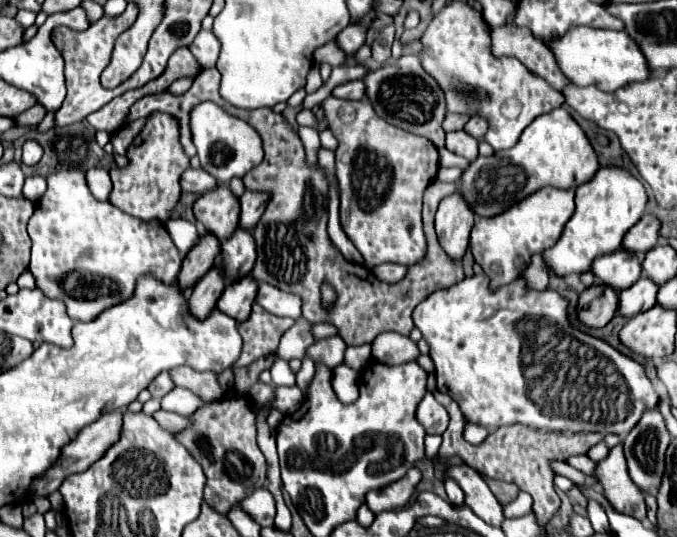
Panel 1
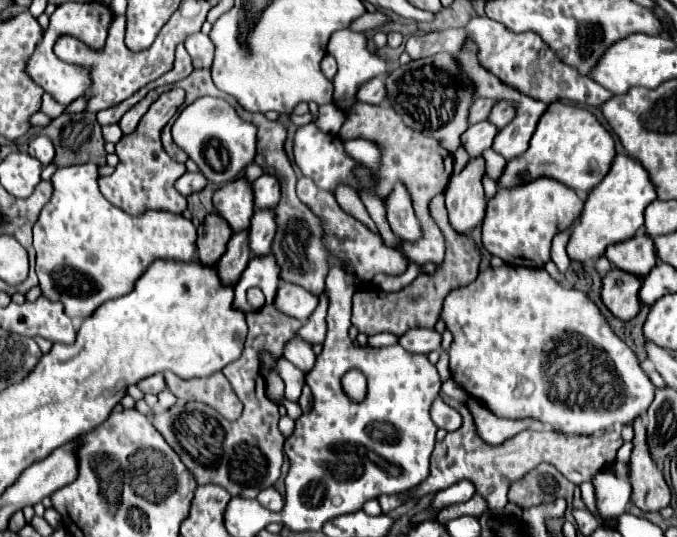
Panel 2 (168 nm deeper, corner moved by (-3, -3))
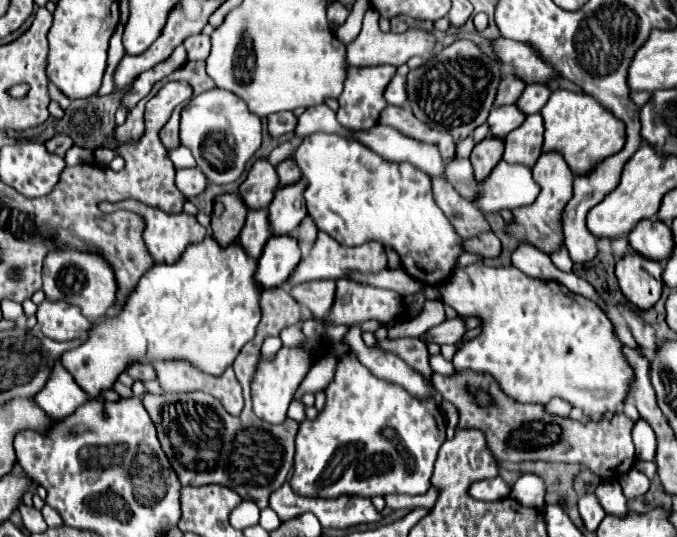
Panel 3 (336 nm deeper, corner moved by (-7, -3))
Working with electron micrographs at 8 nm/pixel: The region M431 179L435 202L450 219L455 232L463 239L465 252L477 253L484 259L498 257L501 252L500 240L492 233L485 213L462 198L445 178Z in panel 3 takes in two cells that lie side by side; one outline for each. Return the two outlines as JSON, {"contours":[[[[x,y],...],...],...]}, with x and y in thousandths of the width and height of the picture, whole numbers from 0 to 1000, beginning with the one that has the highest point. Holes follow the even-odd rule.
{"contours":[[[[651,330],[637,333],[644,380],[665,408],[672,432],[682,445],[697,445],[709,436],[727,432],[716,397],[693,372],[682,369],[662,335]]],[[[727,432],[697,445],[684,445],[684,456],[687,469],[705,471],[715,482],[736,479],[740,469],[739,447]]]]}

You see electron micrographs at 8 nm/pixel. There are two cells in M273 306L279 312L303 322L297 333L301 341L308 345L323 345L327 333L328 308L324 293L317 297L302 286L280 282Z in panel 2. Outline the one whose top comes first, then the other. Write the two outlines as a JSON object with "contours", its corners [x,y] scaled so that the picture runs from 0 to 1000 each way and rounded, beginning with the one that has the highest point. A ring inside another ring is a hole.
{"contours":[[[[414,525],[405,553],[403,570],[412,581],[452,601],[455,590],[470,570],[470,561],[471,553],[464,551],[446,533]]],[[[474,546],[470,570],[467,570],[459,588],[455,590],[452,601],[448,601],[443,615],[440,615],[439,626],[442,626],[445,635],[452,637],[455,642],[477,642],[483,620],[483,574],[484,561],[479,546]]]]}

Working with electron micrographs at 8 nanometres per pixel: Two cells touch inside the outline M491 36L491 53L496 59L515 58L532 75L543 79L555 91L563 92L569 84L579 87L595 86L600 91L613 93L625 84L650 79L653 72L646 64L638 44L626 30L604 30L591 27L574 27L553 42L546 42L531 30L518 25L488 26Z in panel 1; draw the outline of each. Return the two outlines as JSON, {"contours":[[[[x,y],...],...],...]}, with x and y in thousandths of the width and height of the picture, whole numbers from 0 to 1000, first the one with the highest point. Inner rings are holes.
{"contours":[[[[742,47],[721,48],[725,67],[725,99],[733,110],[739,108],[761,108],[770,115],[777,130],[786,140],[802,147],[820,169],[832,171],[835,162],[845,156],[845,151],[833,140],[821,114],[821,104],[809,78],[799,74],[784,56],[765,47]]],[[[848,50],[823,74],[811,80],[833,140],[855,162],[879,160],[886,169],[905,173],[923,156],[960,147],[965,134],[954,119],[942,82],[925,56],[892,56]]]]}

